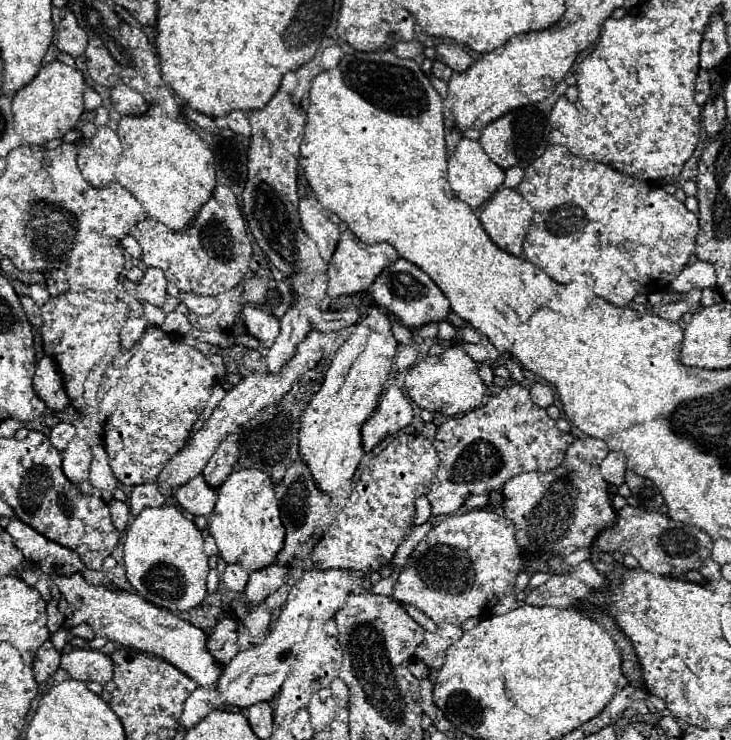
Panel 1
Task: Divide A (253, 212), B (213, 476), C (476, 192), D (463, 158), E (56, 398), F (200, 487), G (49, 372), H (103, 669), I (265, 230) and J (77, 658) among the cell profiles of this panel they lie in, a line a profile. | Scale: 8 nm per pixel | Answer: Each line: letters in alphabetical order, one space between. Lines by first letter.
A I
B
C D
E G
F
H J

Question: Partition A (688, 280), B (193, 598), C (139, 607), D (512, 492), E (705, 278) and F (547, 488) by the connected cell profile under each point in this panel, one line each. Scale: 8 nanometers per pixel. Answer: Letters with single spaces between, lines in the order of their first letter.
A E
B
C
D F

